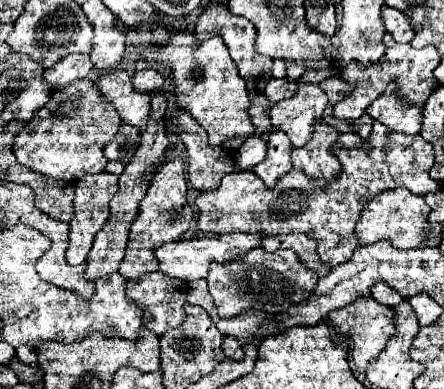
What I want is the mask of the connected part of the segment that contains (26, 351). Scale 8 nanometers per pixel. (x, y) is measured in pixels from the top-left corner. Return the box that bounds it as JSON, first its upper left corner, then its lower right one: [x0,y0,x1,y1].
[16,348,38,368]

